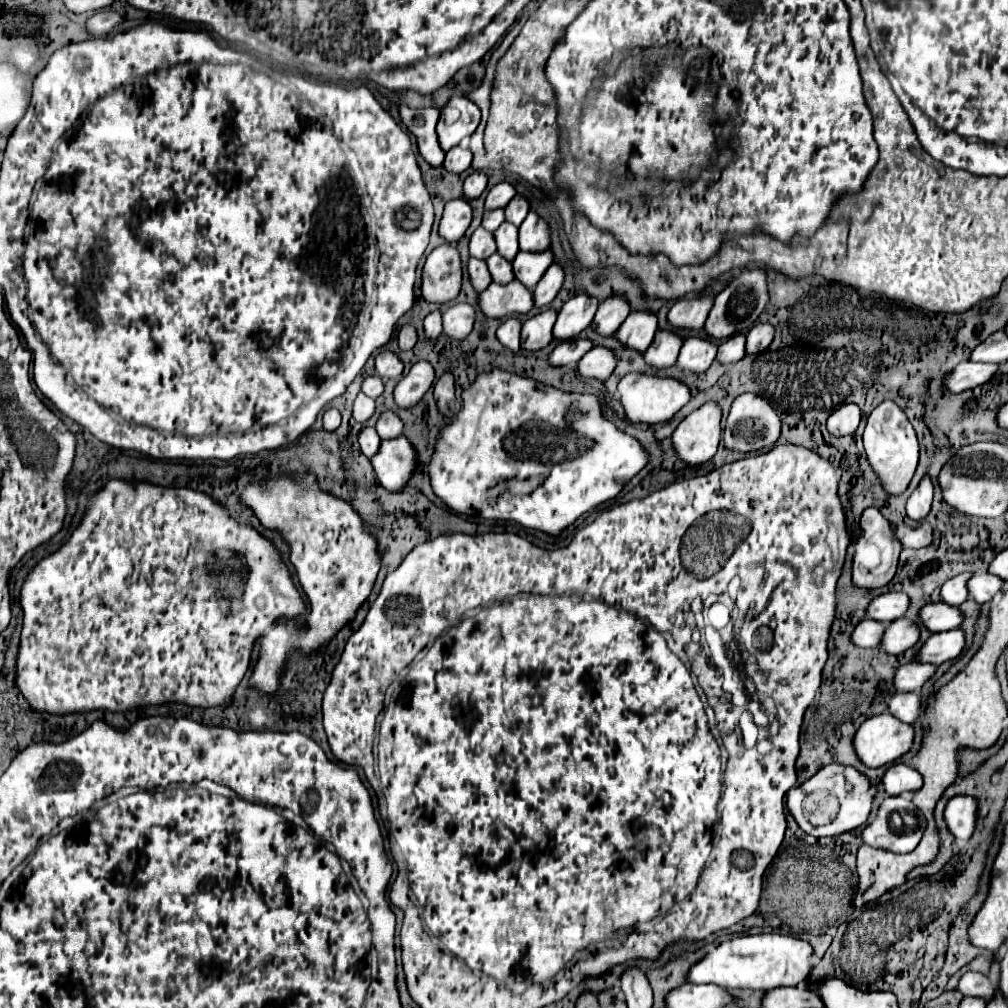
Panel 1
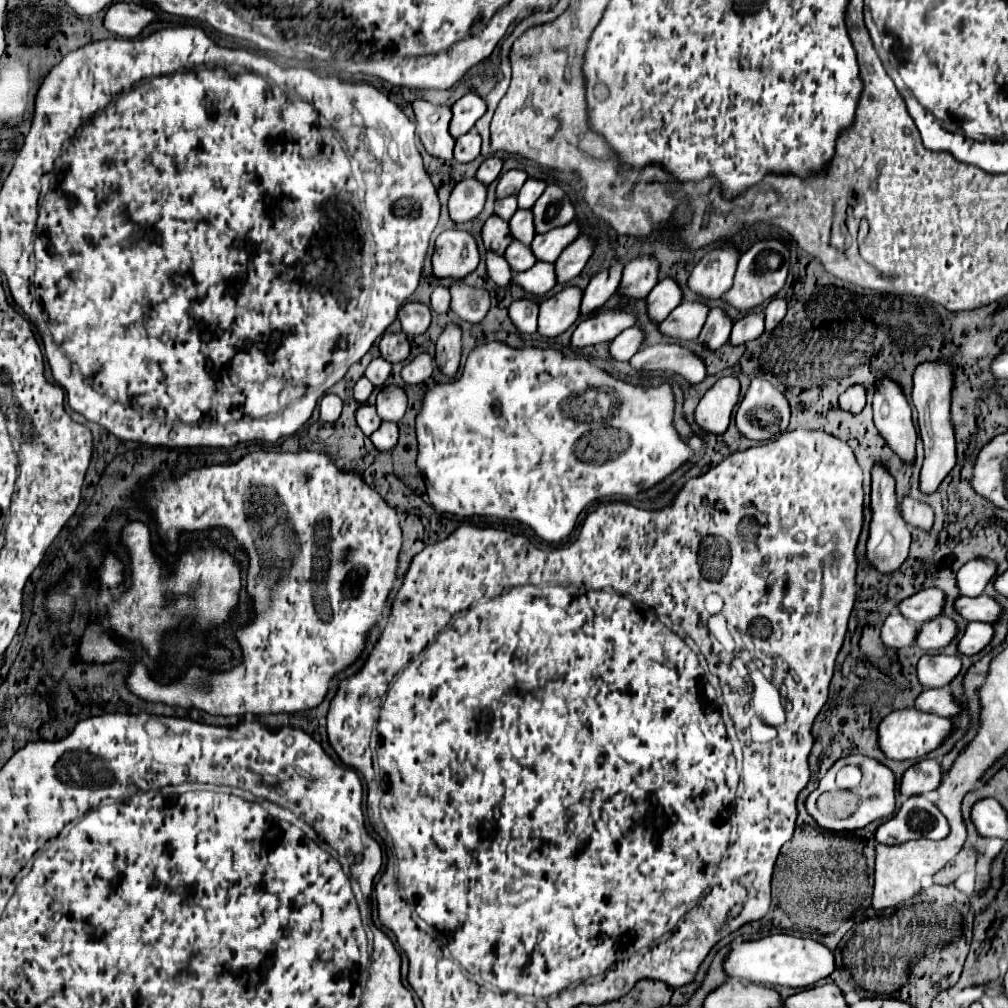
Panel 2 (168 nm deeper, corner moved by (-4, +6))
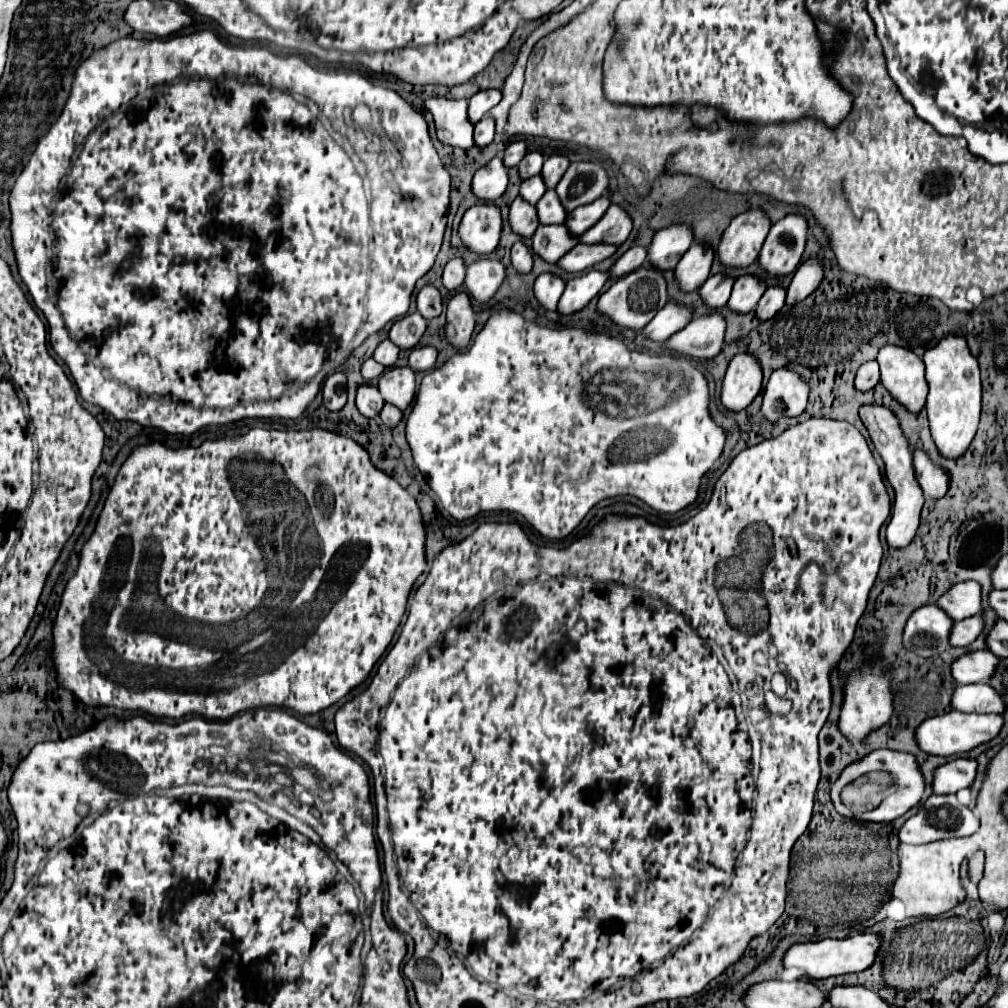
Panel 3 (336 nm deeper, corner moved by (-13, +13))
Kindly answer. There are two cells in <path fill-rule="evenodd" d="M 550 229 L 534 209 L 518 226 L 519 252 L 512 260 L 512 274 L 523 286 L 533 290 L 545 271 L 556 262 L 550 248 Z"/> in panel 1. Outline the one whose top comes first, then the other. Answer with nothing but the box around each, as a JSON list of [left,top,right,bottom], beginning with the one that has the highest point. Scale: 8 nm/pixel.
[[518,209,550,253],[512,249,556,290]]

